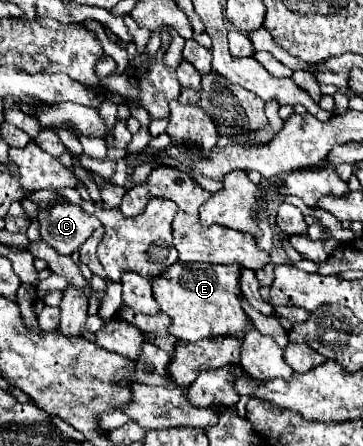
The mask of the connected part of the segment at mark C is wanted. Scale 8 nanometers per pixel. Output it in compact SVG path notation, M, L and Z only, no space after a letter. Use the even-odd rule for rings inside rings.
M53 201L45 209L39 207L39 231L45 243L49 243L61 255L71 255L79 245L101 227L95 215L87 215L79 205L69 201Z

